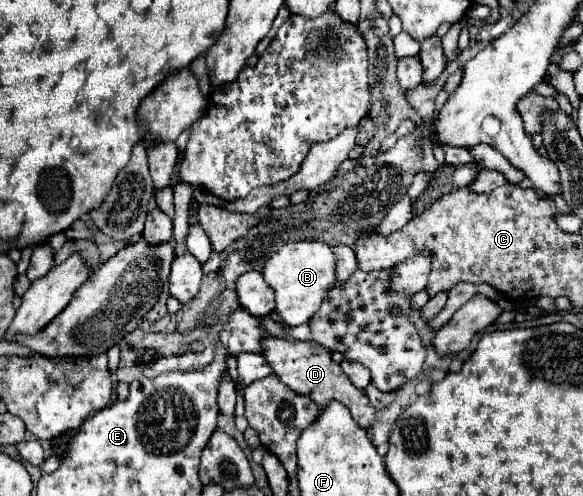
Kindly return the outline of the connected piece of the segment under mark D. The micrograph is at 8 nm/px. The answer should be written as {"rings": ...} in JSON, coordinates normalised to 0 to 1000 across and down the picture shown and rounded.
{"rings":[[[461,675],[461,688],[455,688],[451,720],[461,724],[461,736],[468,740],[472,756],[509,796],[527,796],[533,800],[547,821],[561,821],[568,808],[581,808],[599,821],[605,845],[623,861],[633,865],[643,853],[643,821],[636,817],[633,800],[626,788],[612,784],[599,760],[585,748],[581,732],[568,724],[568,708],[551,700],[547,692],[537,688],[492,688]]]}

